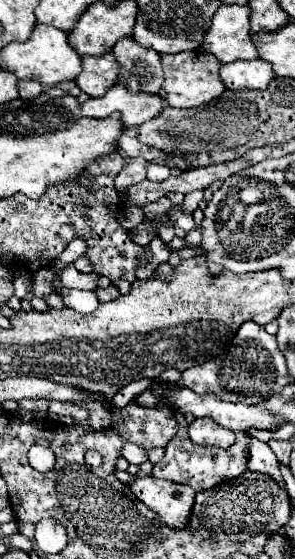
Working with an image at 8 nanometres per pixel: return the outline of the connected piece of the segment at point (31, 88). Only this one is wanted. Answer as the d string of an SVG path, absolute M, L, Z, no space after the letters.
M21 80L21 82L17 82L17 90L19 90L19 98L21 100L31 100L31 98L35 98L35 96L39 96L41 94L41 84L39 82L31 82L31 80Z

